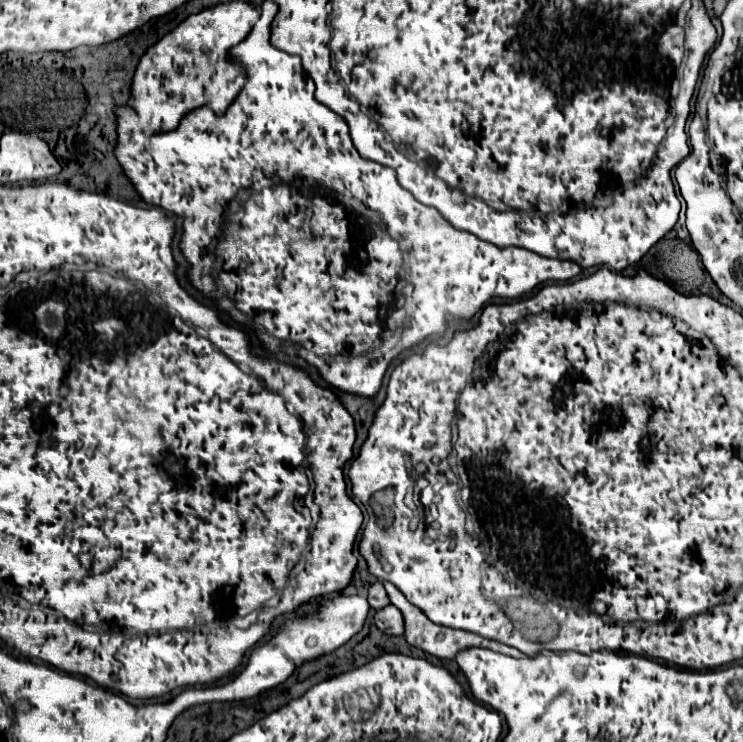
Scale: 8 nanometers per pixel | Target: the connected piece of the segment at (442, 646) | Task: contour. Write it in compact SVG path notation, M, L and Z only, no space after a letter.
M384 582L384 588L390 596L390 602L402 612L404 616L404 624L406 624L406 640L408 644L424 650L426 654L432 654L436 658L454 658L456 652L464 650L464 648L470 648L470 646L482 646L482 648L490 648L494 652L500 652L500 654L508 654L512 658L526 658L520 650L512 648L512 646L506 646L502 642L496 642L496 640L490 640L488 638L482 638L482 636L476 636L476 634L470 634L470 632L464 632L464 630L452 630L452 628L446 628L446 626L440 626L440 624L434 624L432 620L428 620L428 616L424 616L424 612L420 612L420 608L416 608L414 604L410 604L406 600L406 596L390 582Z

